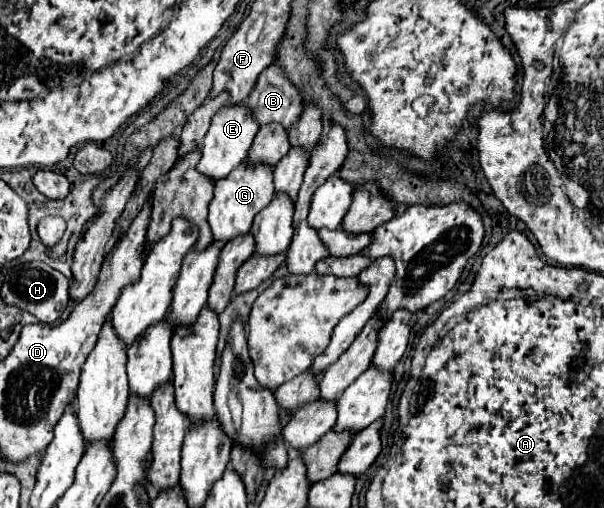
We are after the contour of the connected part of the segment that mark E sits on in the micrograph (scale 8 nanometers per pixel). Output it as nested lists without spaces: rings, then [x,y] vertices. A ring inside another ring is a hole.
[[[242,104],[230,106],[230,108],[228,106],[220,108],[218,114],[212,118],[210,130],[204,138],[202,158],[198,162],[198,172],[208,176],[212,182],[218,182],[224,176],[228,176],[236,166],[240,166],[246,160],[248,150],[252,146],[252,140],[254,140],[258,128],[260,128],[258,122],[252,118],[252,114],[246,108],[242,108]]]

